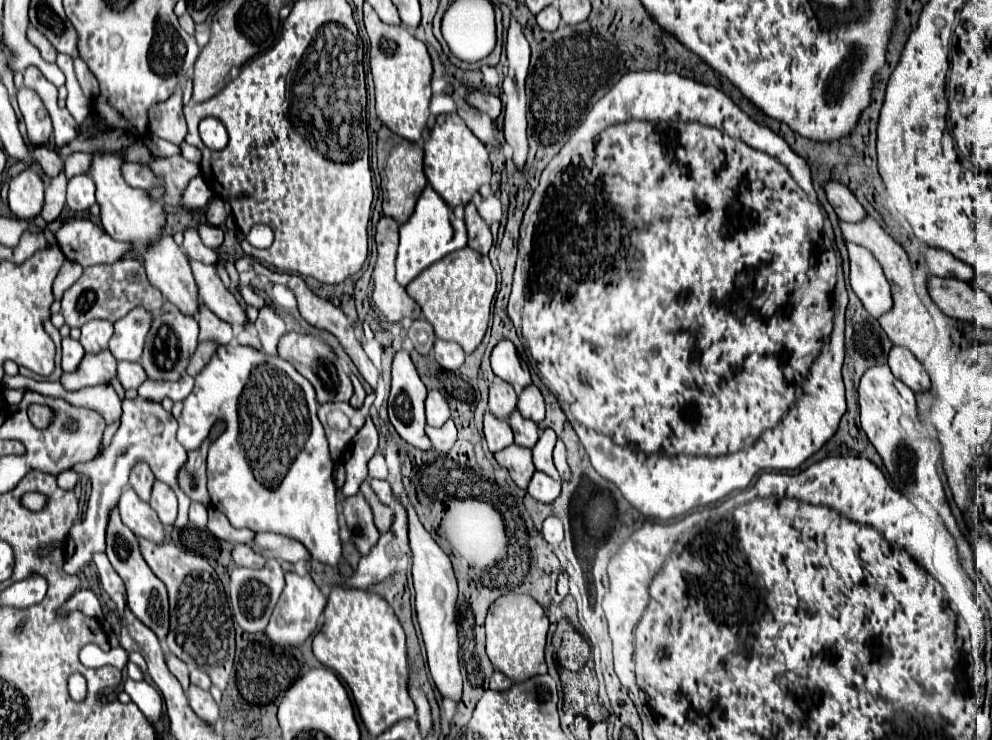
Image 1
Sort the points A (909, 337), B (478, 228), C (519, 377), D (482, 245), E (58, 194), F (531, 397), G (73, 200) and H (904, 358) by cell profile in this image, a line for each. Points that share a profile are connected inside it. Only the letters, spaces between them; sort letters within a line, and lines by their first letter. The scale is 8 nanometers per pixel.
A
B D
C
E
F
G
H

